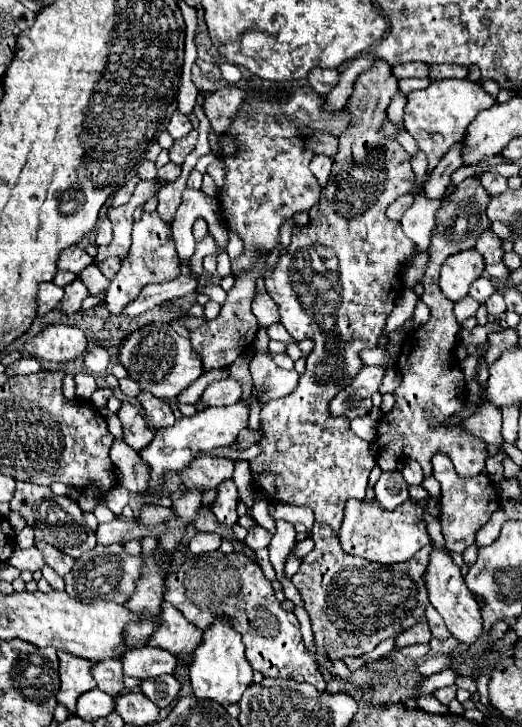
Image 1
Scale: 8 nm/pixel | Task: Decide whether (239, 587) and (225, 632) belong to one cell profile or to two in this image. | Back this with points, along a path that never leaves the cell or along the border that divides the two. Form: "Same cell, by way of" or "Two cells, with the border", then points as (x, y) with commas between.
Two cells, with the border (203, 631), (218, 616), (229, 616), (231, 619), (234, 619), (235, 627), (239, 629), (245, 644), (246, 658), (253, 671)

